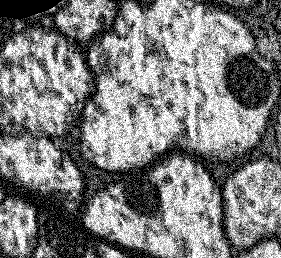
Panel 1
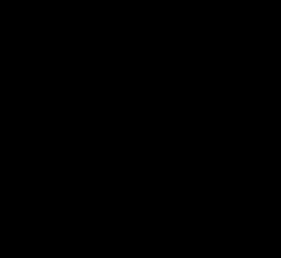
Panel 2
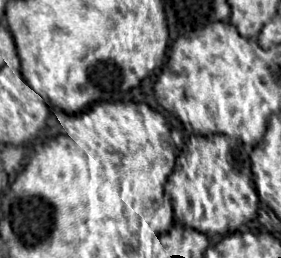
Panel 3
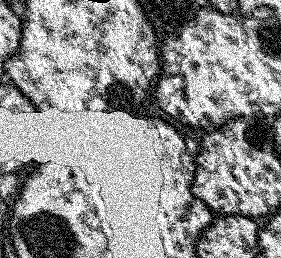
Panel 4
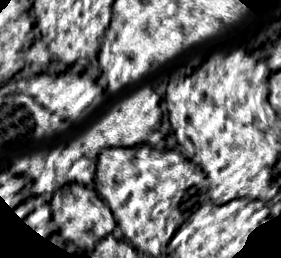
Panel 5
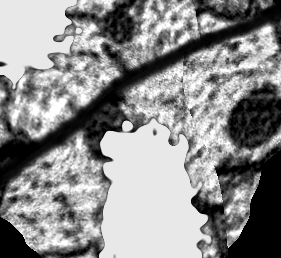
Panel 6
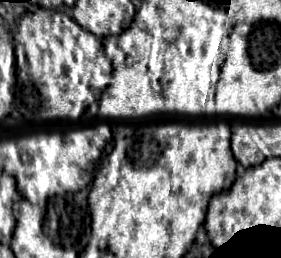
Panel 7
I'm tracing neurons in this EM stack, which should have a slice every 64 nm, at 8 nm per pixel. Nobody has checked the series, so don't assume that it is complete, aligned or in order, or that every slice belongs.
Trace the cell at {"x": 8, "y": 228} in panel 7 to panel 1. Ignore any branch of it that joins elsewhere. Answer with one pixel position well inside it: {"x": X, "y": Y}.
{"x": 13, "y": 225}

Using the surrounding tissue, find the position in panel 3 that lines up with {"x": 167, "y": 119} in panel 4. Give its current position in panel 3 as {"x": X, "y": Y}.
{"x": 159, "y": 112}

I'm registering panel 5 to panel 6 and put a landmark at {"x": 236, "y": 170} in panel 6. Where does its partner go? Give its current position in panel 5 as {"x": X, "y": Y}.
{"x": 16, "y": 80}

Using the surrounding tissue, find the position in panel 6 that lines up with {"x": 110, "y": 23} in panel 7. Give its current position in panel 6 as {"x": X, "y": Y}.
{"x": 222, "y": 0}

